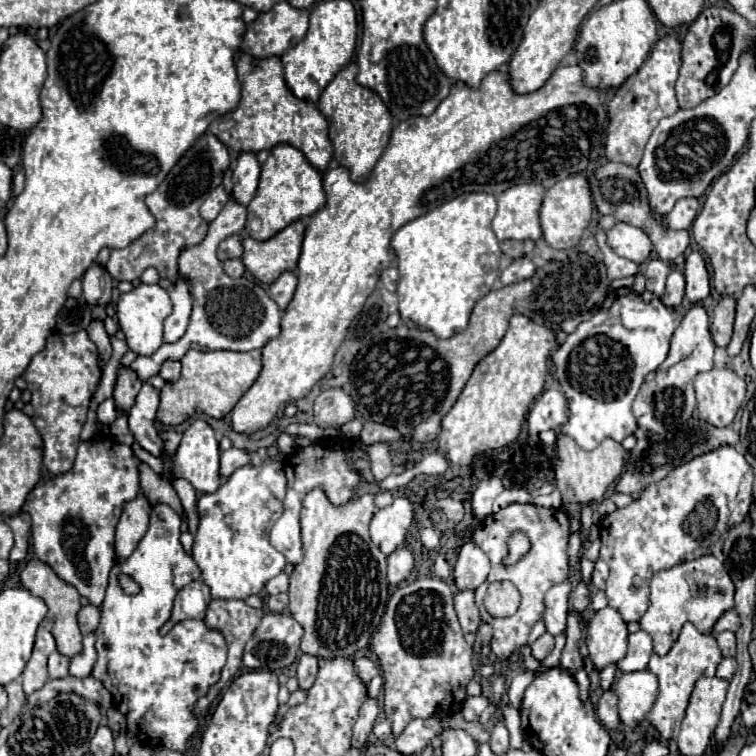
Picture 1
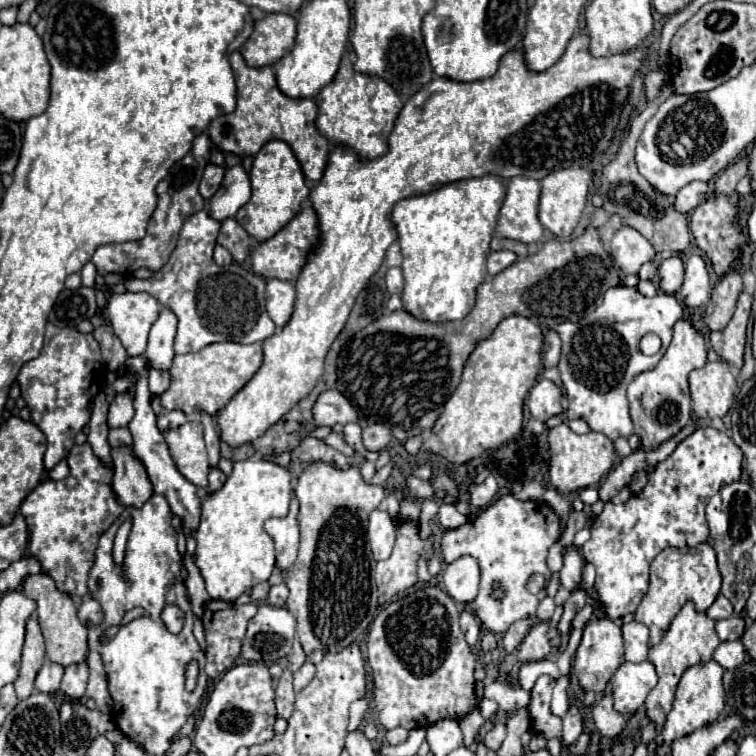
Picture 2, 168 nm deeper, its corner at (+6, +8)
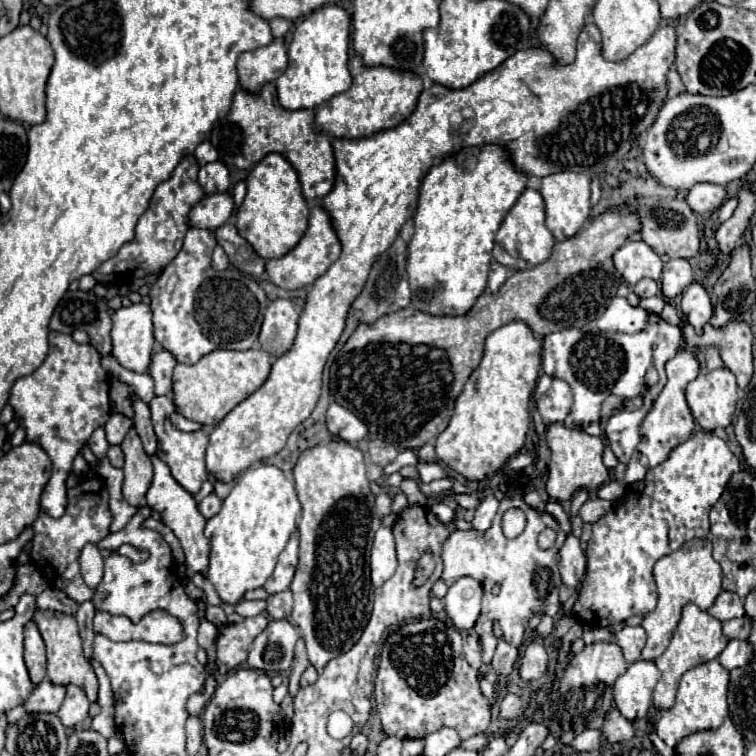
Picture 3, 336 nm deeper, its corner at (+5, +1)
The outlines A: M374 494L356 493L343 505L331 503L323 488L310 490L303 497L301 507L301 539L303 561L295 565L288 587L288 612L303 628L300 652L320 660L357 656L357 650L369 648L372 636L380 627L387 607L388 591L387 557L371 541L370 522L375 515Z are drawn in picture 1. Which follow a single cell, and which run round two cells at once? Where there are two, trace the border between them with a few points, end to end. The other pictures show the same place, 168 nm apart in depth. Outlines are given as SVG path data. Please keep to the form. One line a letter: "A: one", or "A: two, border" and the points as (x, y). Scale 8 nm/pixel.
A: one

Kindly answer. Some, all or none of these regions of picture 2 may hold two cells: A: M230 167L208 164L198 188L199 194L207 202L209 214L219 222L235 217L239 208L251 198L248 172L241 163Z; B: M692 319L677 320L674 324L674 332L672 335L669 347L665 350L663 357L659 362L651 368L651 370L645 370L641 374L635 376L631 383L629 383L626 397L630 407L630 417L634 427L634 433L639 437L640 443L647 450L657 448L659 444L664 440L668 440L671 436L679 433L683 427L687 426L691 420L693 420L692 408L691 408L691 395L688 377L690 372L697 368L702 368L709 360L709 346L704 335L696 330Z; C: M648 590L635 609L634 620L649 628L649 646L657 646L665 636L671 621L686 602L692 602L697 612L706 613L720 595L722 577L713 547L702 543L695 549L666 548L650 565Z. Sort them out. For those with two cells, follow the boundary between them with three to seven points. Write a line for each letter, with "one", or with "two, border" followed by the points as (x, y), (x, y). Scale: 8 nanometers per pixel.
A: two, border (225, 168), (220, 185), (206, 201)
B: one
C: one

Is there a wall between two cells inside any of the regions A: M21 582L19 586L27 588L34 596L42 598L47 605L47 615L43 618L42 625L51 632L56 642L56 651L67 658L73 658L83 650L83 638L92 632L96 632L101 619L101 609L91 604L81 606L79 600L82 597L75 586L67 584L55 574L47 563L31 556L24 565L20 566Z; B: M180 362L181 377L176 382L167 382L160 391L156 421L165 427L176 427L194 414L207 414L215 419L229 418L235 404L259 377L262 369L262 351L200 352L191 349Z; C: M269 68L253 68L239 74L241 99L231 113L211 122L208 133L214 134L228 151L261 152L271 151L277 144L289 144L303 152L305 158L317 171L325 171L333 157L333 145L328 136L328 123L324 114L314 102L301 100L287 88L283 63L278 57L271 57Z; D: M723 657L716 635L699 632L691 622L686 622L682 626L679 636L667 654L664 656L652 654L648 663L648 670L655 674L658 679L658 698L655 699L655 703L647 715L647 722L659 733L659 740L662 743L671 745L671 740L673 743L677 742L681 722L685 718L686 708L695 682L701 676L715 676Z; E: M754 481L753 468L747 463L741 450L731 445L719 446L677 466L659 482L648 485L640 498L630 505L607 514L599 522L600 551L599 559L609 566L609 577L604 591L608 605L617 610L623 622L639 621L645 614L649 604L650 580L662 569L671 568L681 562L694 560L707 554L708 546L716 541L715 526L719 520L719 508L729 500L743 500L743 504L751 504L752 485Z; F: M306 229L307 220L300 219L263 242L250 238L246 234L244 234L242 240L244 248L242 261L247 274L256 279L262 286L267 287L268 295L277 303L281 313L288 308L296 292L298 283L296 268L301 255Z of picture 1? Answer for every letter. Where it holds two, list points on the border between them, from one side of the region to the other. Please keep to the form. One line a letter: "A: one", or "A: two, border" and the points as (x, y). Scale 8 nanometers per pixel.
A: two, border (82, 607), (77, 613), (77, 622), (80, 631), (84, 635)
B: one
C: one
D: one
E: one
F: two, border (295, 273), (290, 270), (284, 271), (266, 286)

